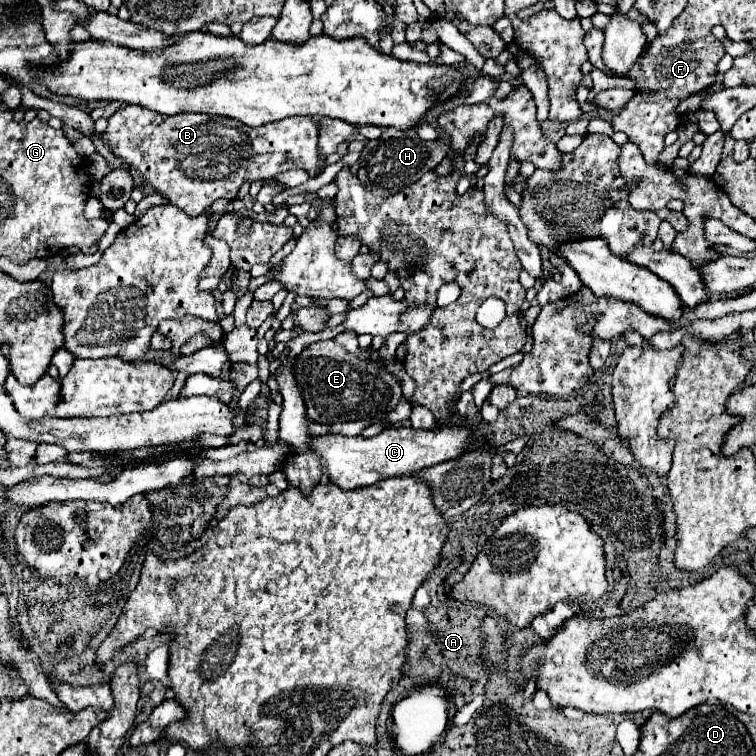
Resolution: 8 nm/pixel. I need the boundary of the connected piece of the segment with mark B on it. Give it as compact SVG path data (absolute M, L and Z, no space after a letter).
M123 106L109 118L109 126L103 134L103 140L109 142L113 154L123 158L131 168L139 170L141 176L159 194L167 196L171 204L181 208L187 216L203 214L219 198L235 200L245 180L253 182L273 178L291 168L301 168L309 176L317 176L325 168L325 158L321 158L319 154L319 122L309 116L291 116L275 124L263 124L259 128L251 128L227 116L215 116L215 114L159 116L159 112L147 112L147 108Z

